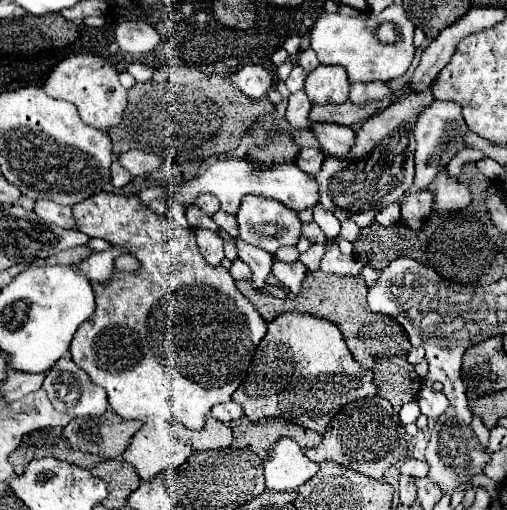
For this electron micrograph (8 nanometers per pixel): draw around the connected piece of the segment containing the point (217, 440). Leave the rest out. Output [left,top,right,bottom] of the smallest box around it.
[188,417,232,453]

